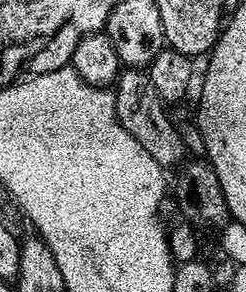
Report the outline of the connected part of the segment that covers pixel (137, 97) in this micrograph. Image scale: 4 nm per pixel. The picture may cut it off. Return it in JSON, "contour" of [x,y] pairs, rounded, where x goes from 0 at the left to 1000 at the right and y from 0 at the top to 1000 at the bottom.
{"contour":[[[508,233],[476,260],[459,360],[476,366],[476,411],[581,500],[614,541],[630,541],[654,572],[687,582],[695,568],[732,565],[760,524],[728,445],[703,428],[691,373],[667,342],[646,336],[646,308],[630,308],[602,243],[585,233]]]}

